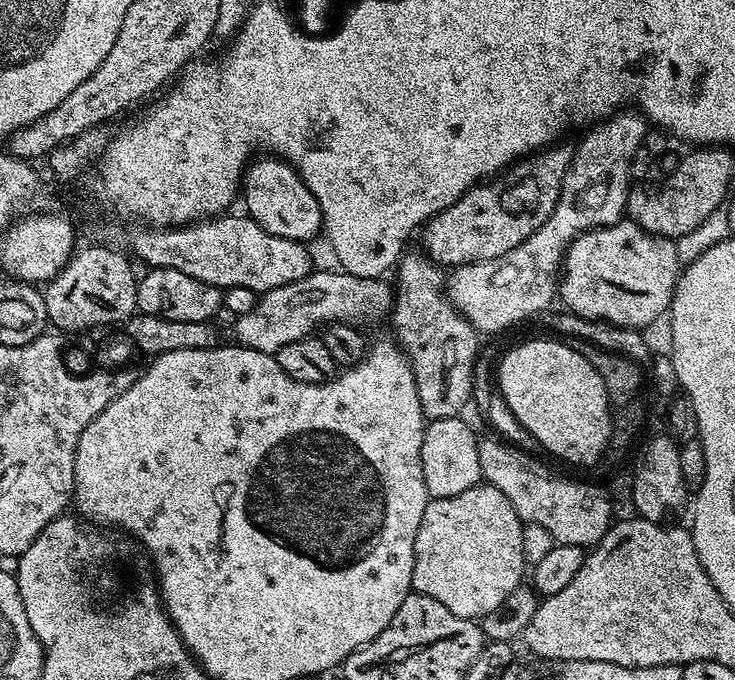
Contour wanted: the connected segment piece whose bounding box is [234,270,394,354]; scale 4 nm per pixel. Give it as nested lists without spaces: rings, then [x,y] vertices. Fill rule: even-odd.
[[[313,270],[306,278],[302,278],[298,282],[290,282],[290,286],[278,286],[278,290],[259,293],[254,310],[250,310],[250,314],[235,317],[235,343],[241,348],[274,354],[278,350],[282,350],[282,346],[286,346],[290,342],[298,342],[298,338],[313,335],[317,330],[323,329],[326,324],[365,326],[364,324],[370,323],[371,320],[376,320],[379,316],[387,317],[391,313],[394,303],[394,288],[389,281],[387,284],[387,279],[358,278],[343,270],[335,271]]]

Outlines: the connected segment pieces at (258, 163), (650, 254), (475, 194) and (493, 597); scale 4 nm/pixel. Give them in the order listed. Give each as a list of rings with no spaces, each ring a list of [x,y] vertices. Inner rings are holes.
[[[279,158],[253,159],[244,169],[242,181],[243,211],[266,234],[274,234],[278,238],[290,238],[299,244],[308,244],[317,235],[321,235],[324,227],[324,215],[320,209],[318,198],[310,194],[306,182],[296,172],[287,160]]]
[[[622,218],[608,228],[583,232],[569,246],[558,280],[558,296],[571,315],[644,330],[671,309],[681,271],[673,237],[655,236]]]
[[[564,142],[557,143],[509,164],[503,172],[491,177],[490,182],[481,182],[471,188],[465,196],[458,198],[458,202],[423,225],[424,255],[445,270],[455,270],[464,264],[477,264],[510,254],[514,246],[526,242],[526,238],[554,214],[572,153],[573,149],[567,148]]]
[[[481,482],[475,484],[470,490],[462,490],[462,494],[454,494],[450,498],[429,499],[426,510],[422,514],[422,522],[418,526],[418,534],[414,542],[412,592],[421,592],[422,594],[426,594],[426,598],[434,598],[434,602],[442,602],[442,606],[446,606],[446,610],[450,610],[450,614],[458,614],[458,618],[479,621],[486,614],[490,614],[490,610],[495,610],[497,606],[502,606],[502,601],[509,596],[510,590],[521,587],[523,580],[520,579],[522,579],[523,576],[525,579],[526,561],[524,559],[524,551],[522,550],[523,529],[524,524],[514,510],[514,506],[510,506],[506,494],[502,494],[502,490],[498,490],[492,484]]]

